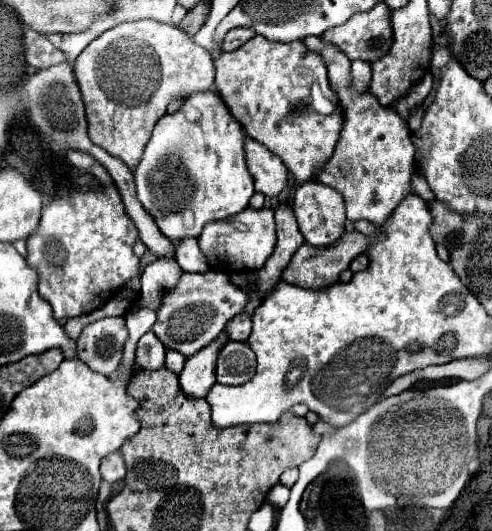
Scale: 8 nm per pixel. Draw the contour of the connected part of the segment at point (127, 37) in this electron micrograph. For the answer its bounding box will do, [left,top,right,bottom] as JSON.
[74,19,214,169]

